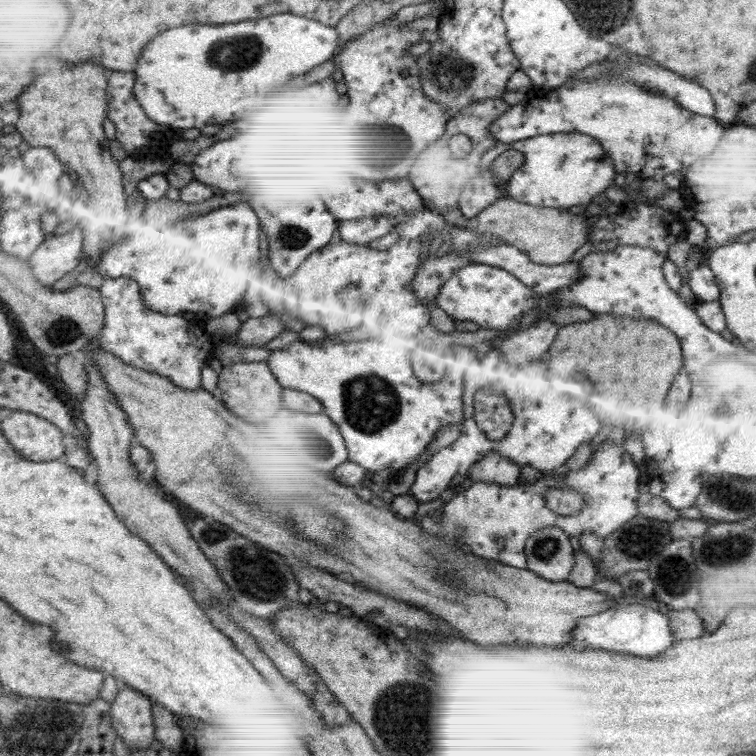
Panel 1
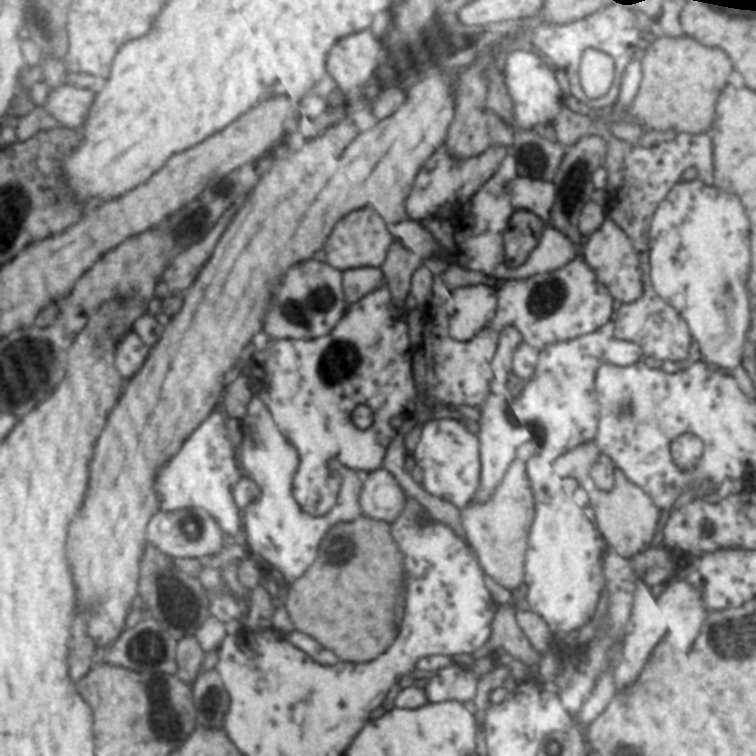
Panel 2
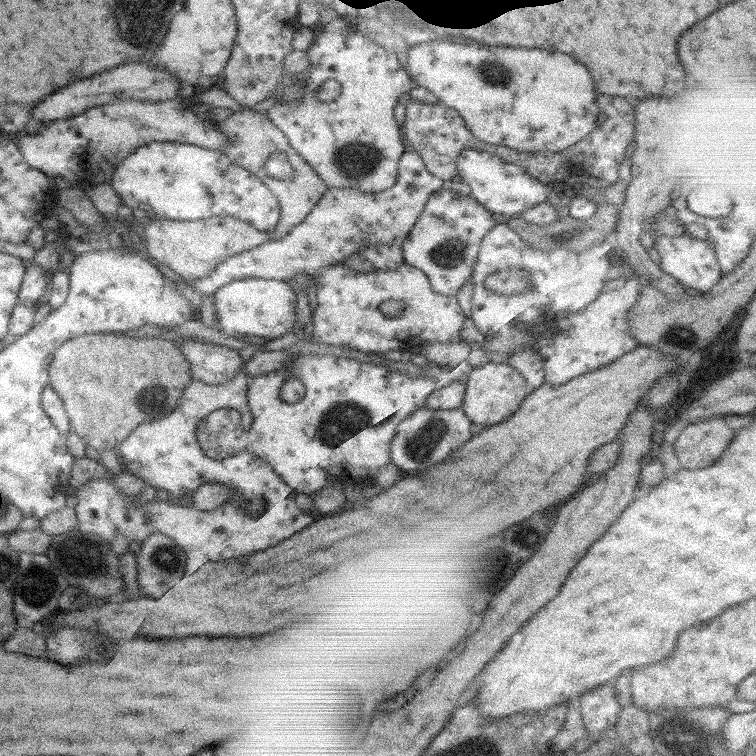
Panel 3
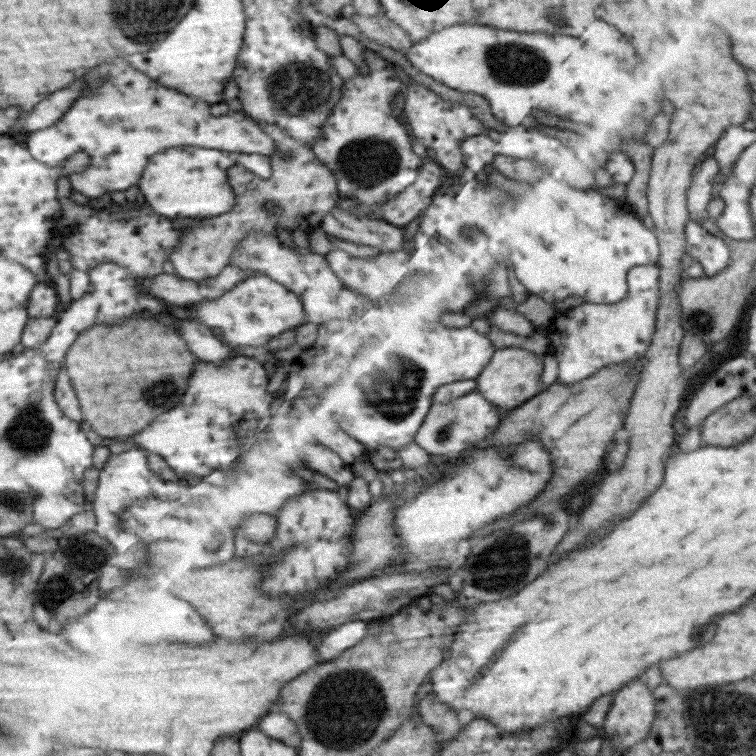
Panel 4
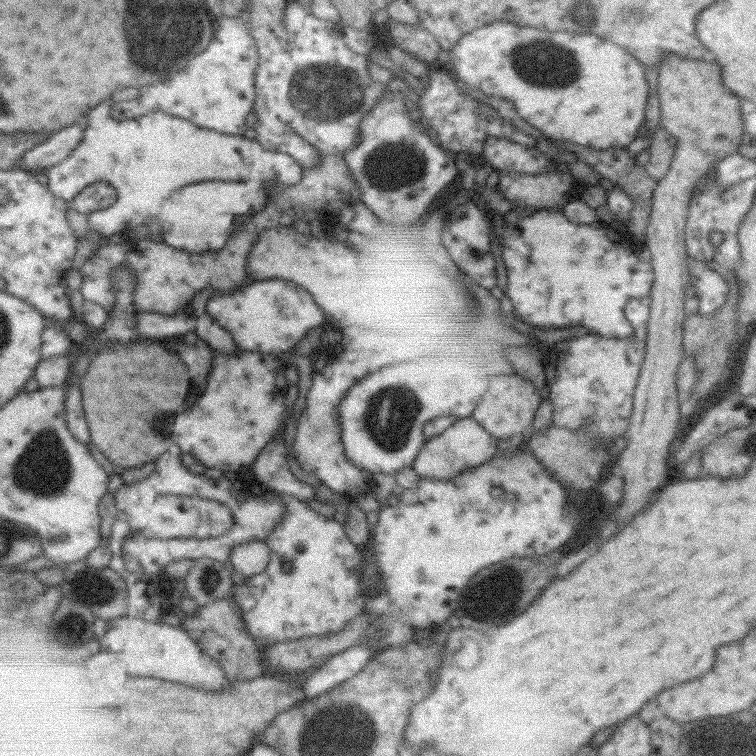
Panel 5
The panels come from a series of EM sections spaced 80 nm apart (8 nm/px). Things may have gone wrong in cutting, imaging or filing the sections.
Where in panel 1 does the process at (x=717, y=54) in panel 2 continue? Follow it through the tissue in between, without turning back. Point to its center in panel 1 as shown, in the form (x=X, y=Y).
(x=64, y=108)

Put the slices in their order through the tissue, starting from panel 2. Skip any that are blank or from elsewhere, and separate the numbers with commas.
2, 3, 1, 4, 5

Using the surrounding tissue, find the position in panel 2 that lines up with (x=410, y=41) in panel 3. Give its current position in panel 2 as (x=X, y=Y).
(x=747, y=368)

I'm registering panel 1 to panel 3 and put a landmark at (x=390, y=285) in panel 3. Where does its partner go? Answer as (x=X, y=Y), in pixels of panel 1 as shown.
(x=343, y=267)

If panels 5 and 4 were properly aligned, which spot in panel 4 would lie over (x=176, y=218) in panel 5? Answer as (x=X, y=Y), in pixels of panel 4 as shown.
(x=159, y=184)

